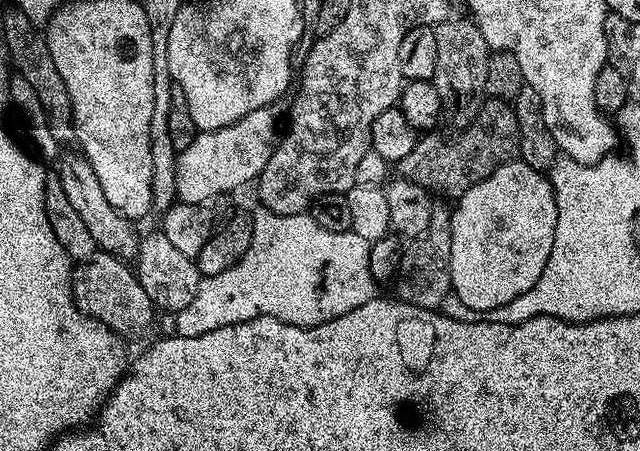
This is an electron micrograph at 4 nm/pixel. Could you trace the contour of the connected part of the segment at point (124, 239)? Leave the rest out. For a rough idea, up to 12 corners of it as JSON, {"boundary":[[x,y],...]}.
{"boundary":[[79,153],[58,167],[70,205],[103,253],[135,259],[135,225],[106,200]]}

